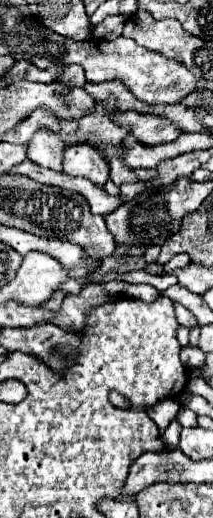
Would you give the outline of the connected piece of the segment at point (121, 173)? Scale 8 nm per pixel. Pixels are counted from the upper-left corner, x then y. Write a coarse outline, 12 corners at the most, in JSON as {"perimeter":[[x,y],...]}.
{"perimeter":[[106,154],[110,180],[116,186],[146,182],[156,170],[130,170],[118,156]]}

